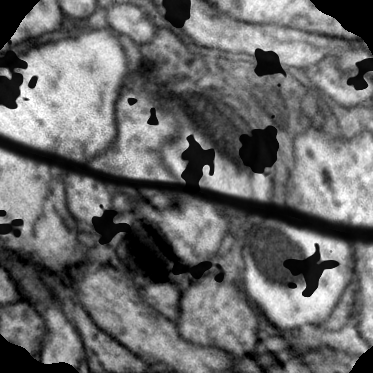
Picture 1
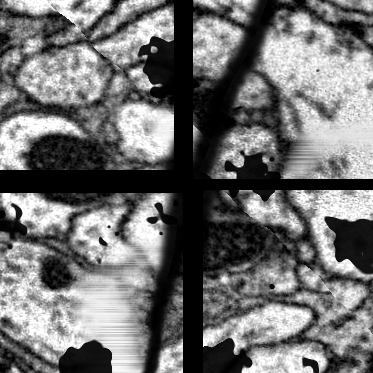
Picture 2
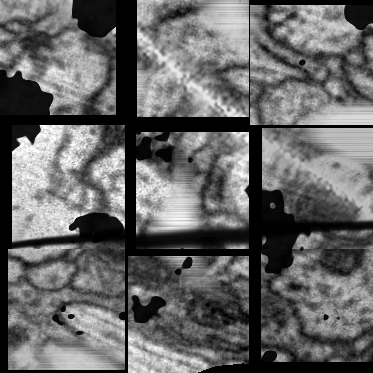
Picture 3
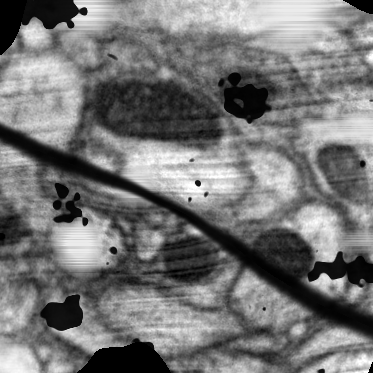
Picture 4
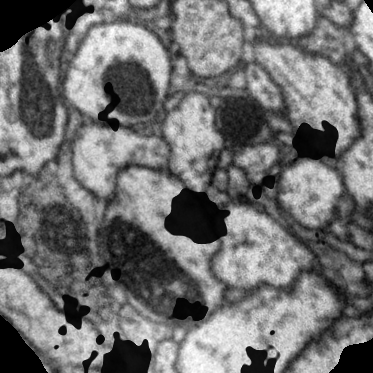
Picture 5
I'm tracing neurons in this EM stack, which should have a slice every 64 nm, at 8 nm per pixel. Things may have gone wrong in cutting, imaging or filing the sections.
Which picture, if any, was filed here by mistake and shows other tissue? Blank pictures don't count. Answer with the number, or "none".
none

